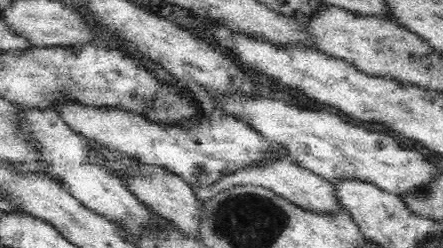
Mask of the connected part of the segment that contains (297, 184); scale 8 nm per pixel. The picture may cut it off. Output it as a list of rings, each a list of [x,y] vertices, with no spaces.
[[[269,161],[266,165],[255,165],[254,168],[245,169],[243,172],[237,172],[227,175],[223,180],[214,185],[201,188],[193,188],[195,195],[203,202],[211,200],[213,196],[231,190],[231,187],[251,185],[263,187],[265,190],[271,190],[272,193],[277,194],[280,198],[291,202],[293,205],[299,206],[301,209],[309,213],[317,213],[323,216],[337,217],[339,213],[347,212],[346,207],[339,201],[339,192],[334,188],[334,183],[329,182],[325,178],[321,178],[318,174],[307,170],[301,165],[295,165],[293,161]]]

